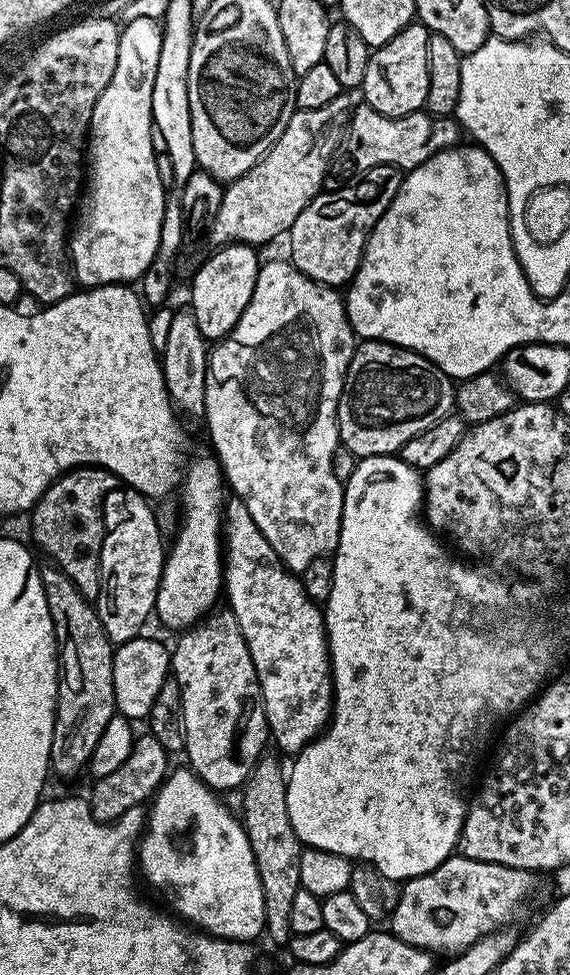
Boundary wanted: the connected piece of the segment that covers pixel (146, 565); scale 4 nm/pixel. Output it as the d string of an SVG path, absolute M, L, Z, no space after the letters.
M127 486L110 490L104 499L104 541L100 551L100 593L94 602L96 613L113 645L124 644L145 631L144 623L153 619L156 611L156 595L164 569L166 540L156 521L149 497Z

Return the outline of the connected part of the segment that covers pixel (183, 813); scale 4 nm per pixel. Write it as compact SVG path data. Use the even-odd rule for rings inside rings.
M175 772L156 789L147 809L146 823L138 845L139 871L140 868L144 871L149 886L162 899L168 900L167 907L181 921L221 940L255 941L255 936L264 932L264 895L244 825L237 813L232 813L195 772Z

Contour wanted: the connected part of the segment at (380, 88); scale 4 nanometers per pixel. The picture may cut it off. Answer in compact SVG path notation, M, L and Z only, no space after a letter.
M413 22L398 30L398 34L390 38L390 42L386 42L380 48L371 49L372 57L370 62L366 62L366 78L362 85L363 103L378 110L378 114L387 116L405 116L424 108L430 86L426 58L429 35L426 25Z

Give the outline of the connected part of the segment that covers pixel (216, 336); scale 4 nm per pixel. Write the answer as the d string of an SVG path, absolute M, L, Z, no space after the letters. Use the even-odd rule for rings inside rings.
M225 244L215 249L216 253L201 266L192 280L192 299L190 305L198 322L198 329L208 342L219 342L234 330L238 318L242 318L242 310L250 302L250 294L254 294L256 279L260 273L261 257L256 257L257 249L251 244Z

